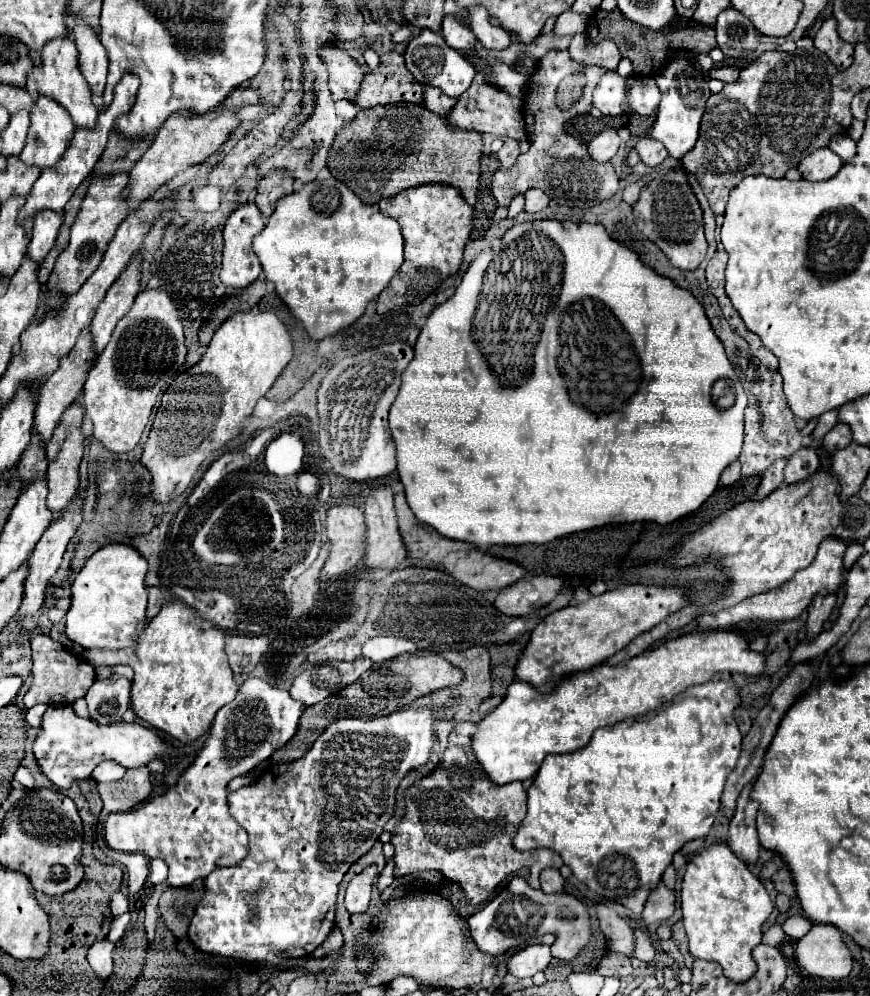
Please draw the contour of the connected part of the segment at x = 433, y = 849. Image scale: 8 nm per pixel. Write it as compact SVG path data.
M462 722L456 724L454 730L448 736L448 746L442 754L440 764L436 766L436 772L430 772L430 776L424 776L416 784L412 784L406 792L406 808L404 816L392 830L392 846L394 846L394 876L402 878L416 872L436 870L440 872L448 882L458 884L466 900L470 904L482 904L486 902L496 886L510 874L518 874L520 870L526 872L526 882L532 888L540 888L540 872L544 868L560 868L564 862L556 852L542 850L542 852L520 852L512 846L514 834L518 824L526 816L526 790L522 782L510 782L506 786L494 786L486 776L482 776L482 766L476 762L474 754L470 754L470 736L476 730L476 724Z

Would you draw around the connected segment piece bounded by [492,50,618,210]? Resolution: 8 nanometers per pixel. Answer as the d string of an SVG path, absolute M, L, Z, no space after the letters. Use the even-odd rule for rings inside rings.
M550 50L546 56L542 56L536 64L536 70L532 72L528 80L528 90L524 96L524 122L526 132L530 140L530 148L526 154L520 154L516 164L508 172L496 172L492 180L492 194L498 200L498 206L508 206L510 200L516 194L524 194L530 188L544 190L554 202L568 208L580 208L588 210L608 198L612 198L618 192L618 174L614 172L612 164L594 164L588 162L586 146L580 144L578 138L566 134L564 124L578 114L590 114L592 108L592 90L598 84L598 80L606 74L606 68L602 66L582 66L574 62L568 54L568 50ZM570 74L584 74L588 84L584 88L584 98L578 100L568 110L560 110L556 106L554 94L562 78Z

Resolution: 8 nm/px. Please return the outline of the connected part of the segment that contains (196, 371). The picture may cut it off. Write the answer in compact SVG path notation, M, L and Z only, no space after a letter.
M236 312L230 316L212 336L212 342L208 344L206 354L202 360L182 372L172 386L164 392L162 404L156 412L150 436L142 448L142 466L148 468L152 476L150 486L150 498L158 504L168 504L176 496L180 496L188 484L192 482L192 476L200 468L200 464L214 452L220 450L224 444L228 444L232 438L240 436L244 430L244 422L252 416L252 410L256 402L270 390L274 380L280 376L284 366L292 360L292 340L284 324L278 320L274 312Z

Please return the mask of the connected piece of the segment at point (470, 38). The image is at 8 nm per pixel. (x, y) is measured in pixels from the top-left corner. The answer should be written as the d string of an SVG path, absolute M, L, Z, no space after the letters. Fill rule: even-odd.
M446 16L442 22L442 36L446 44L458 52L468 52L476 44L476 36L472 30L462 26L454 16Z

